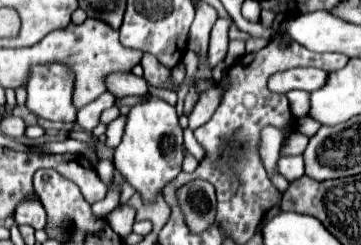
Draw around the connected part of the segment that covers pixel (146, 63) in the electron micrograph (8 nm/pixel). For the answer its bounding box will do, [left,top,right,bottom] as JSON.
[140,53,174,89]

